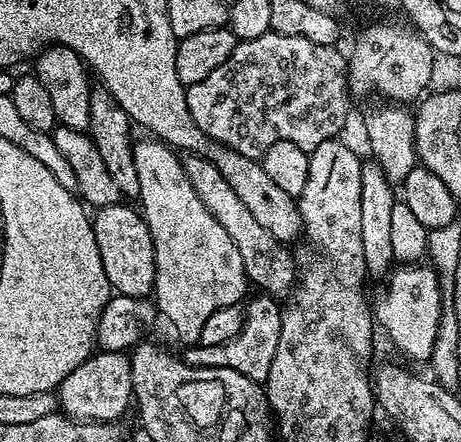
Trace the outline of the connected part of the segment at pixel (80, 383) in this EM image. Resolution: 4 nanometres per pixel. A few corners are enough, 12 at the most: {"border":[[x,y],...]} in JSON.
{"border":[[95,351],[56,389],[73,420],[118,422],[136,372],[126,352]]}

